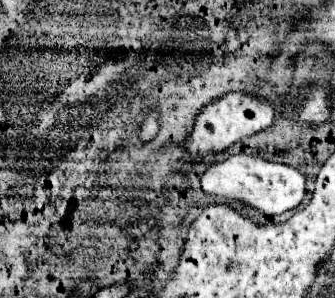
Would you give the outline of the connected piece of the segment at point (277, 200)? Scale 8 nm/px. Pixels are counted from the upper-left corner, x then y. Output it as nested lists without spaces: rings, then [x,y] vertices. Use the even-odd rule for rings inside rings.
[[[236,154],[222,162],[214,162],[208,166],[208,170],[200,178],[200,186],[204,192],[212,196],[222,196],[228,200],[240,200],[256,210],[260,210],[266,216],[282,214],[286,210],[296,208],[304,200],[304,186],[306,178],[292,166],[268,162],[258,156],[248,154]]]

